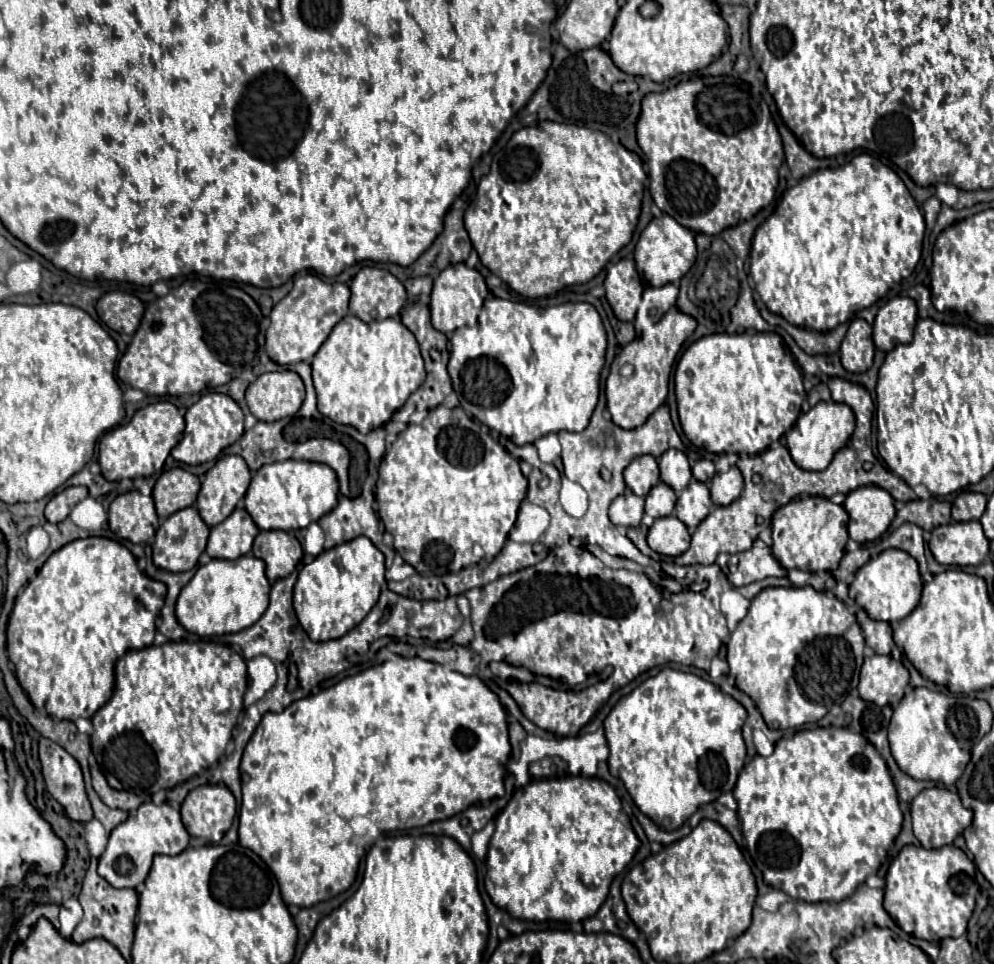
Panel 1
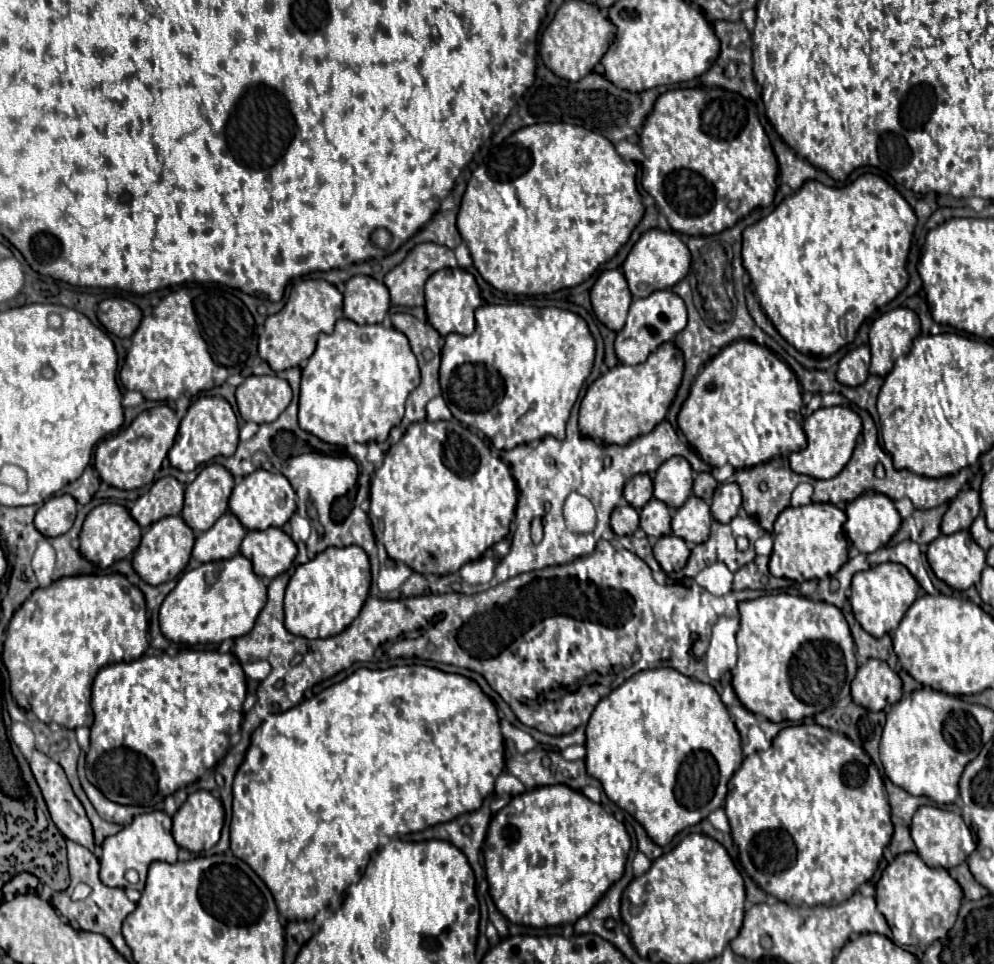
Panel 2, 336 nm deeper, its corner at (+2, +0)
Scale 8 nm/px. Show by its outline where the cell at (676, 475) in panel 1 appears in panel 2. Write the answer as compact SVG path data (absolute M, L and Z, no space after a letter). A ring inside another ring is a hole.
M673 456L671 460L659 466L653 484L655 484L653 496L657 500L665 502L669 508L679 508L691 494L693 468L685 458Z

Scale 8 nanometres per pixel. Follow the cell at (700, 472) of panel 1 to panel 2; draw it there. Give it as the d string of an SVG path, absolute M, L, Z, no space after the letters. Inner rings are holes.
M701 472L701 474L697 474L697 478L695 478L693 494L699 496L699 498L703 498L703 500L707 500L707 504L709 504L711 498L713 498L713 492L715 492L715 488L717 488L717 484L719 484L719 482L717 482L709 472Z

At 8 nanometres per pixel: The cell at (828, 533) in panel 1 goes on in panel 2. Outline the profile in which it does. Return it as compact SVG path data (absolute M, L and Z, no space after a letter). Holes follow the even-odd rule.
M807 504L799 508L785 508L773 530L773 552L769 560L769 570L777 578L789 578L795 582L805 582L813 578L833 576L845 562L849 552L849 542L843 530L845 512L833 504Z

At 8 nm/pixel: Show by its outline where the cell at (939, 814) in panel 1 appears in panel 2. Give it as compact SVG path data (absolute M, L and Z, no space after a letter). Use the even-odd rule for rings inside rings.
M921 806L919 812L915 812L913 824L911 824L911 838L917 846L919 856L929 868L951 870L961 862L965 862L969 854L975 850L975 838L967 828L967 824L963 822L963 818L955 812L941 810L937 806Z

